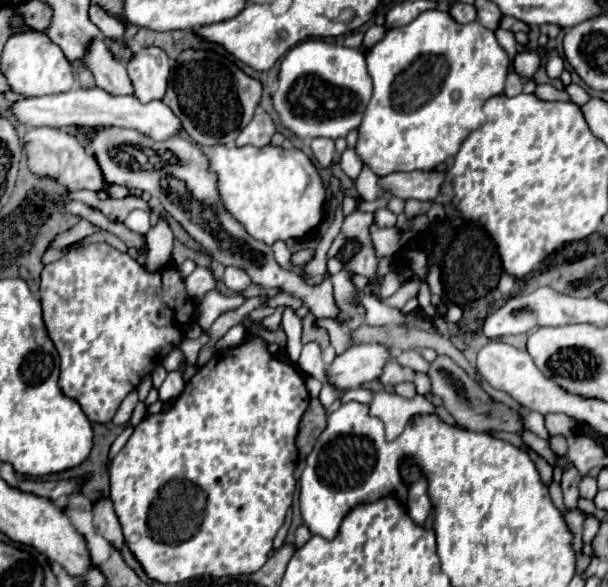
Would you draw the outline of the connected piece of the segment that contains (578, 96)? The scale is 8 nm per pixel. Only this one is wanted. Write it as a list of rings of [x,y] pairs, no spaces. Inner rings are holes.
[[[574,83],[566,85],[566,93],[568,93],[570,99],[572,99],[574,103],[578,103],[578,105],[582,105],[582,103],[586,103],[586,101],[590,99],[590,95],[588,95],[582,87],[578,87],[578,85],[574,85]]]

